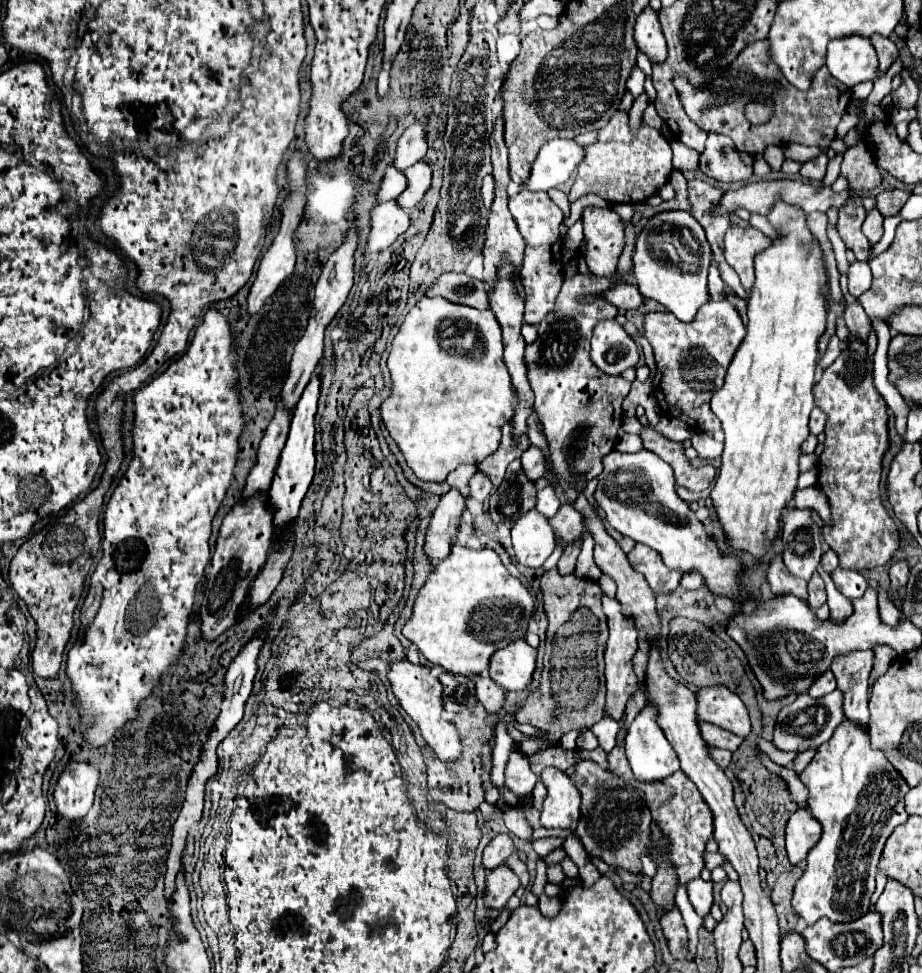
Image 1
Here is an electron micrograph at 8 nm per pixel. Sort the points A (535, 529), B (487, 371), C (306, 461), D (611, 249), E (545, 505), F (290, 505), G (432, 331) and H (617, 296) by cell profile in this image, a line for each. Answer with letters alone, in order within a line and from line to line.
A
B G
C F
D
E
H

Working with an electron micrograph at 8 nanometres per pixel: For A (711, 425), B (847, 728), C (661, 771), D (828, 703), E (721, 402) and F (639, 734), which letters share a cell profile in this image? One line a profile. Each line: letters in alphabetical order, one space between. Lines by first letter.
A
B
C F
D
E

